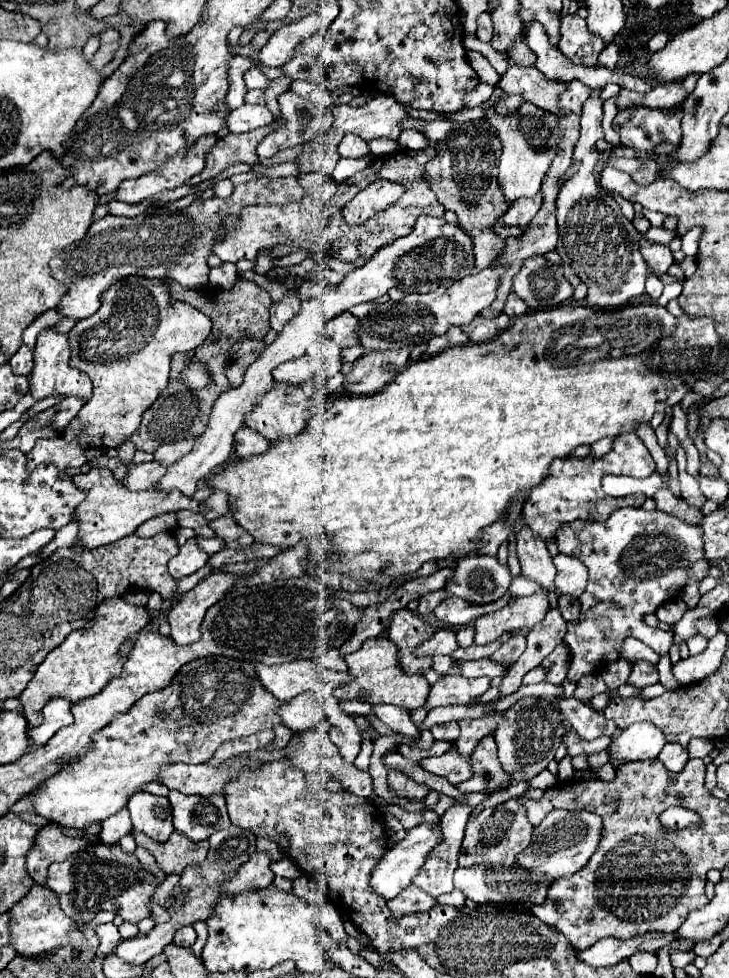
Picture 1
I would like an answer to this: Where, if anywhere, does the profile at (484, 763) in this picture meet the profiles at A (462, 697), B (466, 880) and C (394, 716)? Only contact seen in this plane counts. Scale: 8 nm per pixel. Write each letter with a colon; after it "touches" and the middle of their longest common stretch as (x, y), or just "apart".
A: apart
B: apart
C: apart

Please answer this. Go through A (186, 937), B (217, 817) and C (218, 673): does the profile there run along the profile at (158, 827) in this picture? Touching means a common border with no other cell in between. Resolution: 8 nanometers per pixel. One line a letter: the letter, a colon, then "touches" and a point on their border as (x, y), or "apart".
A: apart
B: touches (171, 813)
C: touches (132, 795)

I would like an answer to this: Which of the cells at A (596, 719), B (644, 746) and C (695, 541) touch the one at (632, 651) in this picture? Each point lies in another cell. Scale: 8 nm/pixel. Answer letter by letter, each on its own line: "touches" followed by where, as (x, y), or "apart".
A: apart
B: apart
C: touches (639, 641)

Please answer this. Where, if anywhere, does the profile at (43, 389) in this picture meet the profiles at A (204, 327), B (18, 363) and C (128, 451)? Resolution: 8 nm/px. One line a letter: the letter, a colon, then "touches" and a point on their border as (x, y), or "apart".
A: touches (78, 369)
B: touches (33, 362)
C: apart

